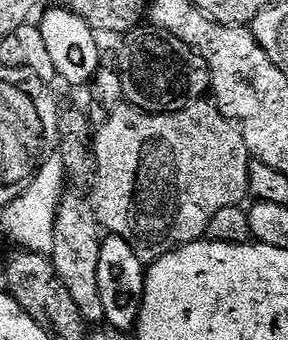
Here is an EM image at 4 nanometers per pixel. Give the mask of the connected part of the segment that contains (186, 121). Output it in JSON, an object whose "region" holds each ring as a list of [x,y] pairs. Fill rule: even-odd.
{"region":[[[194,99],[193,103],[184,108],[182,112],[164,114],[146,114],[140,112],[138,108],[121,106],[104,125],[96,129],[95,135],[92,137],[93,153],[97,159],[97,177],[94,178],[91,185],[93,213],[96,214],[97,222],[102,229],[110,236],[118,236],[126,240],[142,262],[152,262],[160,256],[165,256],[167,253],[183,247],[184,244],[194,244],[196,240],[202,239],[208,233],[211,218],[215,218],[215,214],[219,214],[219,210],[238,207],[242,203],[241,199],[249,196],[251,157],[241,136],[241,129],[223,116],[216,103],[210,102],[208,99],[206,99],[207,101],[201,99]]]}

